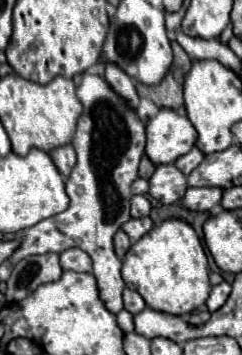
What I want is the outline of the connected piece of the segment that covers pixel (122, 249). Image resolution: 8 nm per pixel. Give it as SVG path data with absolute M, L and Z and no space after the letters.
M117 231L115 233L115 253L117 253L117 257L123 259L125 253L129 251L129 247L131 247L131 239L127 237L127 233L125 231Z

